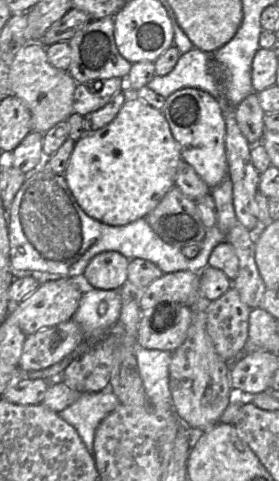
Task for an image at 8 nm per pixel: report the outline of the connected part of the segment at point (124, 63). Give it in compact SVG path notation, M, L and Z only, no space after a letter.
M114 17L92 20L69 40L72 49L72 62L68 72L78 84L113 77L127 78L132 63L120 54L115 42L114 28Z

